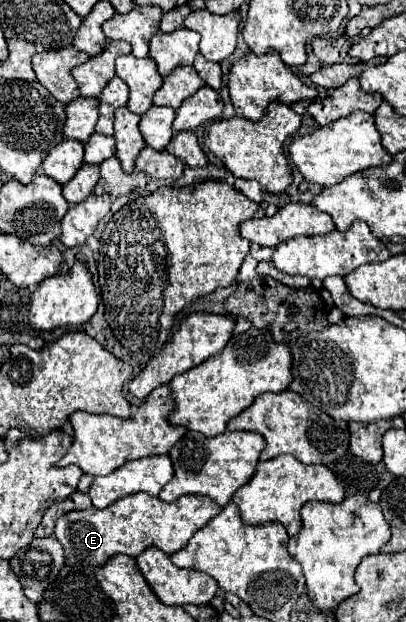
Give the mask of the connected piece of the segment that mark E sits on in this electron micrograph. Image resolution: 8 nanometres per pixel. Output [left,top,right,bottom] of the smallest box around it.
[55,493,221,565]

